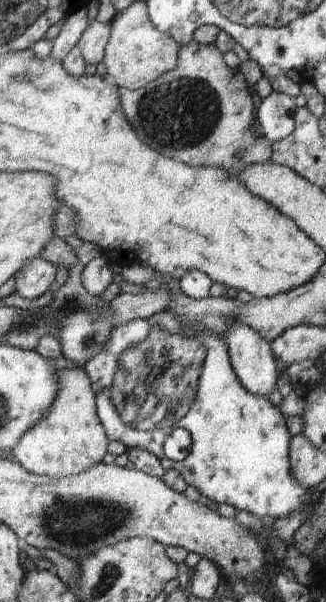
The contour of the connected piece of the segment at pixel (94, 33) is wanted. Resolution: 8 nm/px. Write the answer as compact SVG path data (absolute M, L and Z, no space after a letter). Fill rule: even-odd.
M95 19L88 23L77 44L86 64L98 65L103 61L108 37L110 37L109 24L99 23Z

